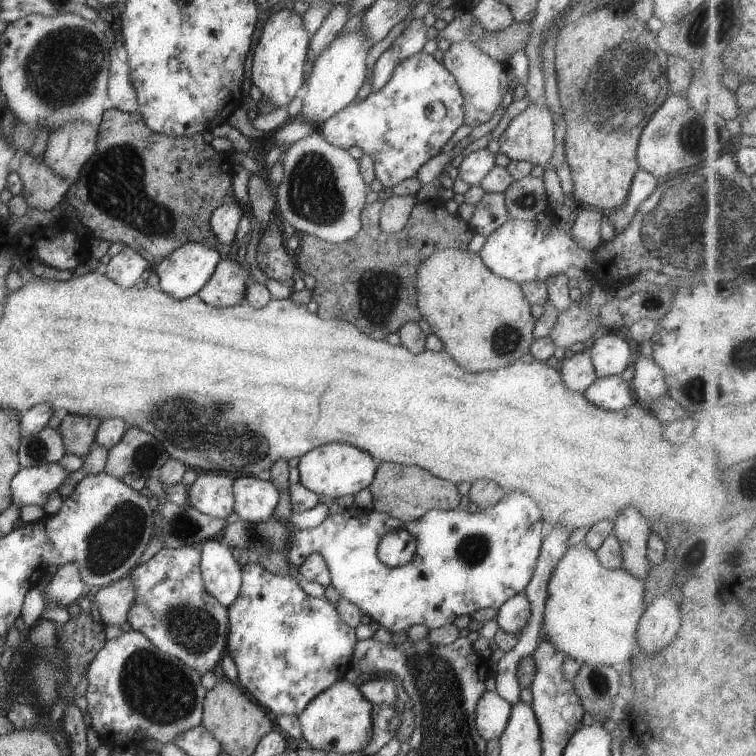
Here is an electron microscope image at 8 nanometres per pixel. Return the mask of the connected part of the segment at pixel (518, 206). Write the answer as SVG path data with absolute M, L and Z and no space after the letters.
M531 175L514 180L502 192L509 219L531 220L548 204L543 181Z

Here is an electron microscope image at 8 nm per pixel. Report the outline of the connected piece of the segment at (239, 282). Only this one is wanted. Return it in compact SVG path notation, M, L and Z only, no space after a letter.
M222 259L215 264L209 280L196 292L197 298L212 307L230 307L239 305L245 296L245 288L251 272L243 260Z

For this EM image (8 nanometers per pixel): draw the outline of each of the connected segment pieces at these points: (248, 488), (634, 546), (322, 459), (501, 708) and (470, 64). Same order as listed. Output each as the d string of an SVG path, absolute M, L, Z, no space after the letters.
M234 476L232 482L233 493L233 511L239 519L244 521L258 522L259 520L267 520L269 516L274 515L273 509L279 501L279 493L277 489L269 481L258 479L256 476Z
M623 506L615 516L612 532L621 547L619 569L629 572L635 580L644 581L651 570L646 556L646 540L651 533L649 521L637 514L635 506Z
M323 444L300 456L296 466L298 483L319 496L326 496L328 500L346 494L347 496L353 495L371 484L377 468L376 463L367 452L349 446L349 444Z
M484 691L474 708L474 723L485 741L498 740L507 724L511 705L495 691Z
M470 39L451 43L442 52L441 63L451 73L459 87L463 104L463 124L477 126L487 122L497 110L507 88L506 65L489 58Z

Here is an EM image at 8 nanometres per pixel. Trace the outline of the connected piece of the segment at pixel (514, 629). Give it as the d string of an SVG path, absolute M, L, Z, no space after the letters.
M524 592L514 594L498 608L496 623L503 632L509 634L520 634L522 628L527 624L530 615L530 604Z

